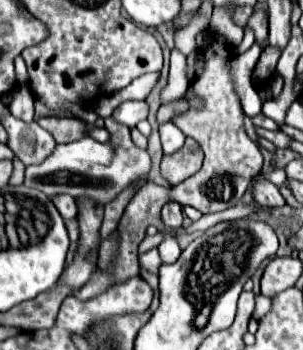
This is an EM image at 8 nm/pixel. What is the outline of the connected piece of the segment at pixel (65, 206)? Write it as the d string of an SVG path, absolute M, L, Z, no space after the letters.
M55 196L53 204L57 206L57 210L63 218L75 218L77 216L77 204L71 196Z

